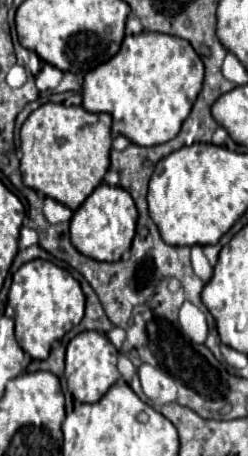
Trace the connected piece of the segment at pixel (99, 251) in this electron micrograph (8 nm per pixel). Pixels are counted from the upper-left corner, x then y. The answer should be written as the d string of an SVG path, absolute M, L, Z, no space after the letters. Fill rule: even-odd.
M106 183L98 185L92 195L74 211L70 219L70 237L74 247L96 261L118 261L126 249L130 249L136 231L138 211L128 191L122 187L110 187Z

